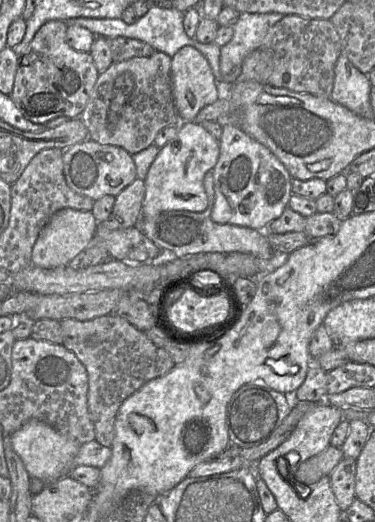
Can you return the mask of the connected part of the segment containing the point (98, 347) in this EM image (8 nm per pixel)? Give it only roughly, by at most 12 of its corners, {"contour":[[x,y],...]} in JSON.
{"contour":[[114,314],[60,320],[87,371],[95,440],[122,402],[175,362]]}

